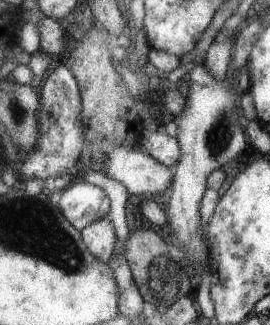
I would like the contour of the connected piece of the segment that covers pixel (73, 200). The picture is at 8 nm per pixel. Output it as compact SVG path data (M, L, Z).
M83 182L70 183L57 206L77 230L100 220L110 211L110 200L102 188Z

